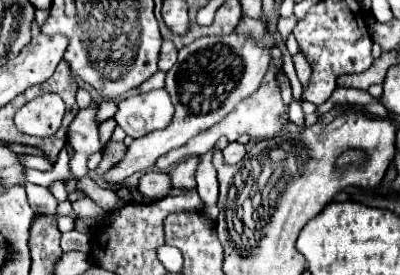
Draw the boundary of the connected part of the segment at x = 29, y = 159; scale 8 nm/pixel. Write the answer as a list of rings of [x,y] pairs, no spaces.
[[[19,153],[17,155],[19,157],[19,161],[21,161],[21,165],[23,167],[29,167],[29,169],[39,169],[39,171],[49,171],[53,165],[45,159],[45,157],[41,157],[41,155],[33,155],[33,153]]]

